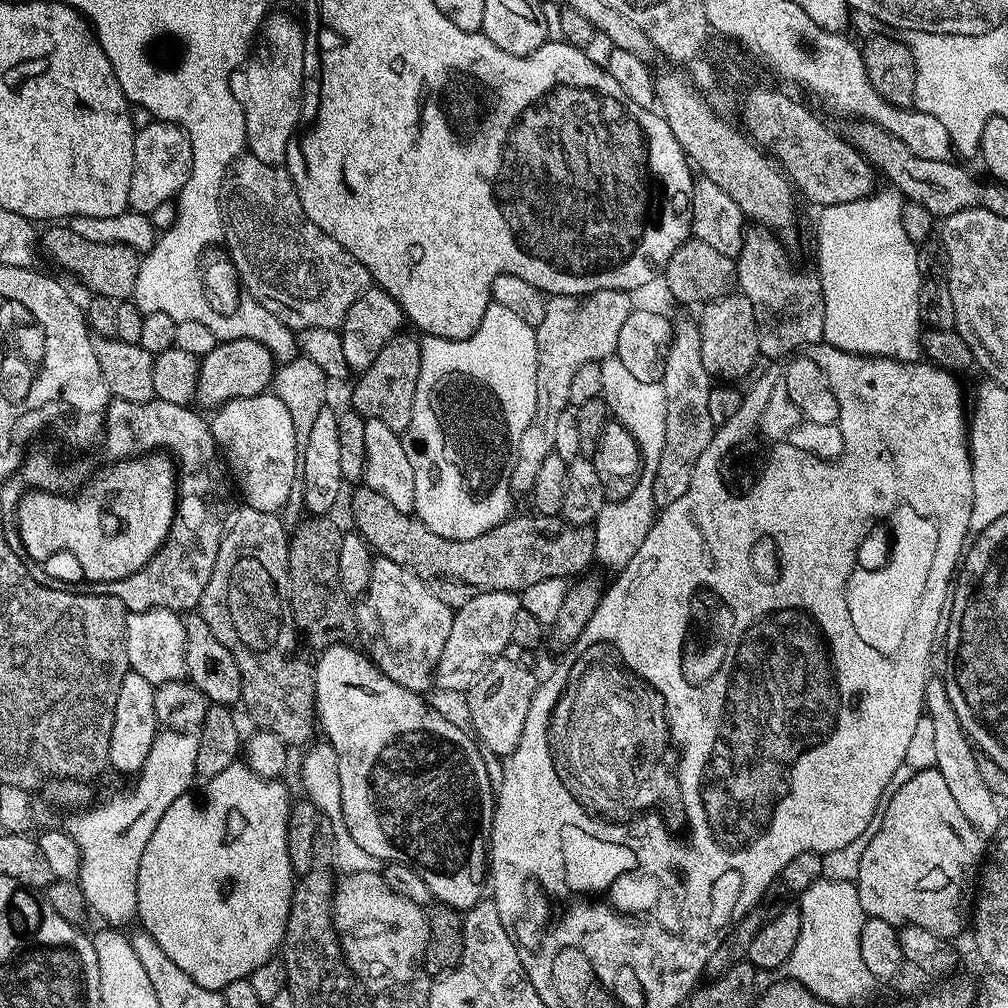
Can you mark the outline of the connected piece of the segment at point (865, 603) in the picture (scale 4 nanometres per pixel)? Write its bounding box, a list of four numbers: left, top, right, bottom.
[850,508,938,650]

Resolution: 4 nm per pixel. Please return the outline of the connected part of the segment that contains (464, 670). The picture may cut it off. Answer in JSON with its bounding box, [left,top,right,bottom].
[435,592,520,693]

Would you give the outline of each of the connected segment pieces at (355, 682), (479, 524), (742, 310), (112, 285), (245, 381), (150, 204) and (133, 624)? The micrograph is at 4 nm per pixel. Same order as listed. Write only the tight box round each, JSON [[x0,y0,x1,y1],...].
[[314,644,494,910],[402,304,536,540],[700,294,761,382],[38,226,141,301],[196,340,277,410],[128,118,192,214],[124,608,186,686]]

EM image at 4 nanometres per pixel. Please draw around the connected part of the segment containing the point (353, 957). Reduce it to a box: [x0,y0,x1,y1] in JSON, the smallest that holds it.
[332,873,428,993]

